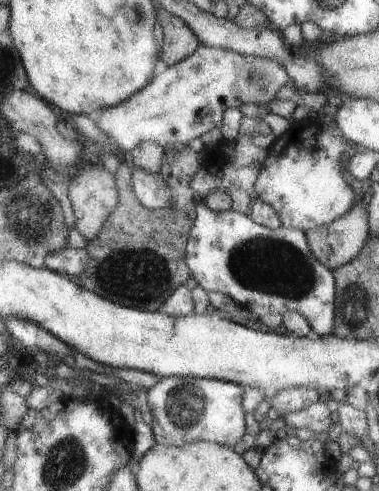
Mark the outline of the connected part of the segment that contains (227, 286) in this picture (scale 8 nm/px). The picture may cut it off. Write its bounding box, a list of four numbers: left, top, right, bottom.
[187,199,335,336]

